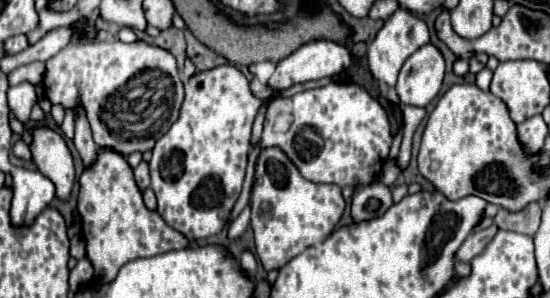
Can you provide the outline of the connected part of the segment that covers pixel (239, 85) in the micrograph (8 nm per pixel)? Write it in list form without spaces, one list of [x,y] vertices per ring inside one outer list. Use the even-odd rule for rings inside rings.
[[[225,64],[213,70],[201,72],[197,80],[189,78],[185,84],[185,100],[181,106],[179,120],[169,128],[169,132],[157,140],[153,148],[153,158],[149,162],[151,170],[151,188],[157,196],[157,212],[161,218],[177,232],[181,232],[189,240],[209,238],[223,230],[227,224],[229,212],[237,202],[245,178],[247,154],[249,154],[249,136],[255,114],[263,100],[255,98],[249,90],[249,80],[235,66]]]

